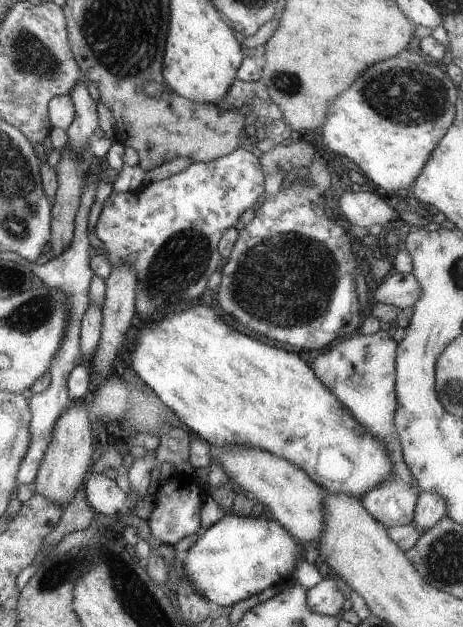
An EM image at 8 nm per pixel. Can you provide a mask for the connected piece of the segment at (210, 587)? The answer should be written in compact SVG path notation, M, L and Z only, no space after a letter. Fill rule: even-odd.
M228 512L209 528L201 530L197 537L196 542L180 555L182 578L194 593L218 609L289 581L295 562L303 558L292 536L267 514L247 518Z

